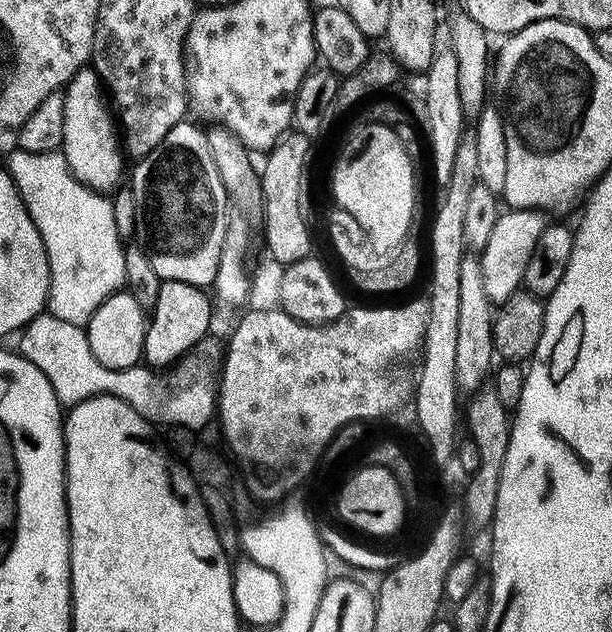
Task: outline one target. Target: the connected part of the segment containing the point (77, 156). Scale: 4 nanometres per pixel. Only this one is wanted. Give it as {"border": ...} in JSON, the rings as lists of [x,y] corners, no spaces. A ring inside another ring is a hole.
{"border":[[[90,66],[81,68],[66,85],[64,94],[64,138],[60,150],[68,162],[69,170],[79,182],[95,192],[111,193],[121,185],[124,156],[97,72]]]}

